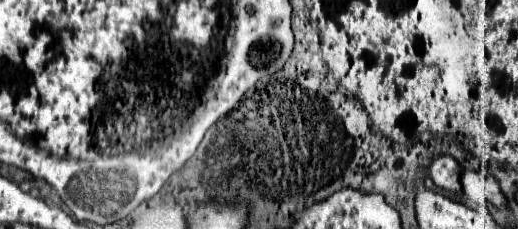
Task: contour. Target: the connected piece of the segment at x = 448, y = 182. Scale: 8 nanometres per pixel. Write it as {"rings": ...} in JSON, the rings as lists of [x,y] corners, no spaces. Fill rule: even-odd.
{"rings":[[[439,156],[429,166],[427,172],[431,174],[433,182],[449,192],[463,194],[461,190],[461,166],[451,156]]]}

